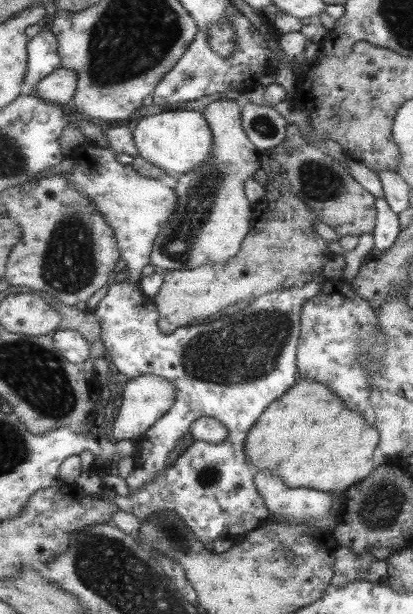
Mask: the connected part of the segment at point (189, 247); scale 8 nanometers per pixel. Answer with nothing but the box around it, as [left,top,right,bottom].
[150,98,259,272]

